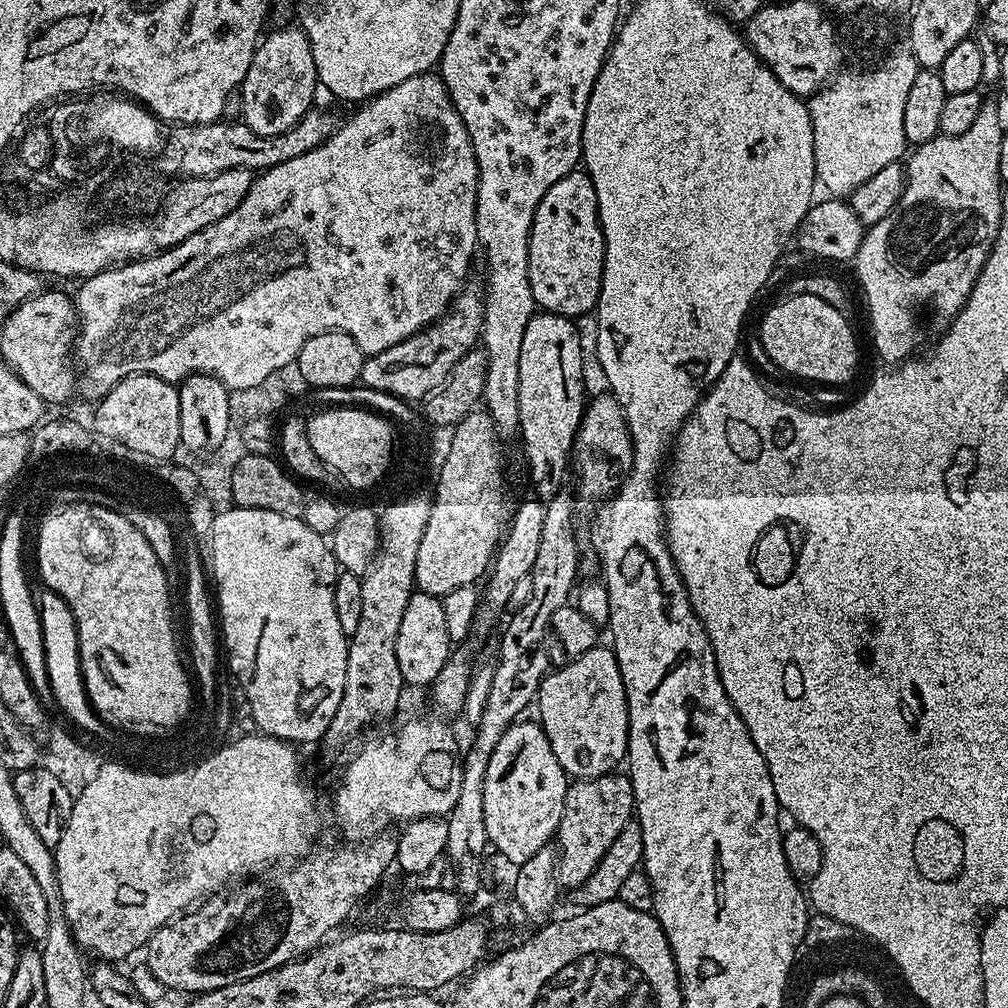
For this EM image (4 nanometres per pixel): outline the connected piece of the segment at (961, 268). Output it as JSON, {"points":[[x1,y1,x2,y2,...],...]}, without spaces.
{"points":[[986,102,966,134,939,135,930,142,915,145,911,149,912,157,910,152,906,160,904,193,896,211,865,231,854,267,860,288,868,299,872,344,877,354,888,363,885,365,895,366,915,357,923,344,931,345,943,336,974,290,974,282,992,252,1000,229,1005,197,1000,193,998,153,1002,151,1005,130,1006,124,1000,121,999,110,992,102]]}

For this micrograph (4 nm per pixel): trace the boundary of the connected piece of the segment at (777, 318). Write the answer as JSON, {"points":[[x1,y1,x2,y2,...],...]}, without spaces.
{"points":[[788,296,776,304,760,320,760,344,764,352,784,372,801,376,804,380,817,380,820,384,844,384,856,372,856,336,848,320,832,305,831,299,822,296]]}

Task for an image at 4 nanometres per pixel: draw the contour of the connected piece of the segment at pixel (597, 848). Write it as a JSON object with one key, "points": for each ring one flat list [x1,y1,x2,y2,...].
{"points":[[624,774,576,780,569,787,562,810,562,822,554,837,558,845,556,878,561,889,571,890,582,886,582,882,594,874,594,866,598,866,602,854,606,854,614,838,622,834,622,826,633,819,635,807,632,781]]}

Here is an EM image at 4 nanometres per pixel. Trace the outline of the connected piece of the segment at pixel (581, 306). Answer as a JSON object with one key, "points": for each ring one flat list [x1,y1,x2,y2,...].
{"points":[[574,170,566,178,562,178,558,182,554,182,554,186,550,186,550,190,546,190,546,194,542,198,542,202,538,202,536,213,532,219,532,229,528,235,528,273,530,274,530,290,534,294,537,305,545,312,552,312,555,316,567,316,569,318,577,318,576,316,584,316,595,309,598,298,600,297,600,287,602,286,602,270,604,269,604,231,600,229,600,215,598,214,598,198,594,194,594,182,589,178,587,171]]}

